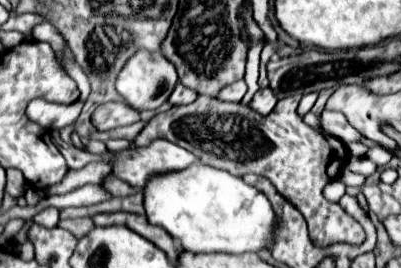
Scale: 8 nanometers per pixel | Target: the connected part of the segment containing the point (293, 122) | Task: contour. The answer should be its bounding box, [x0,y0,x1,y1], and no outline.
[135,95,363,247]

